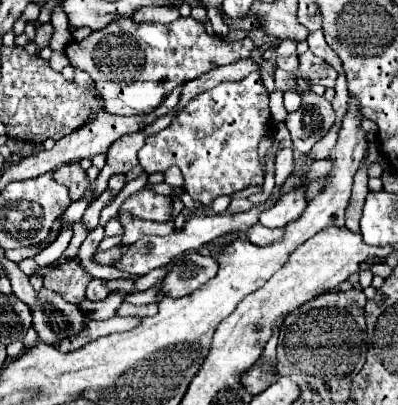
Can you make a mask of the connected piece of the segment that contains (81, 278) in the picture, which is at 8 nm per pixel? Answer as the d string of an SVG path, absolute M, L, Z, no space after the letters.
M78 260L60 264L54 270L40 268L38 274L44 276L44 288L62 294L62 298L66 298L66 302L80 304L86 298L84 290L90 282L90 276L80 268Z

